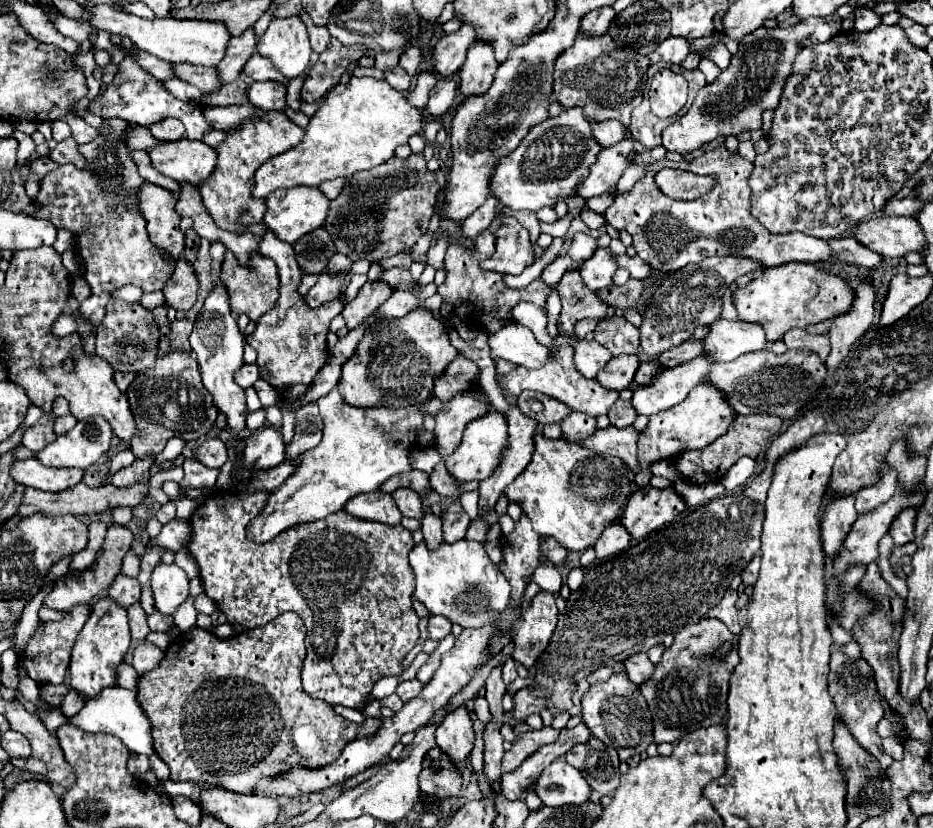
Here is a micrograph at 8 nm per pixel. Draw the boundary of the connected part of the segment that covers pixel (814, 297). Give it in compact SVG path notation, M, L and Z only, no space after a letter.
M806 262L766 268L750 284L732 292L732 304L738 312L738 318L760 324L766 332L768 344L782 340L782 336L792 328L806 328L848 312L852 300L854 290L840 276L822 272L814 264Z

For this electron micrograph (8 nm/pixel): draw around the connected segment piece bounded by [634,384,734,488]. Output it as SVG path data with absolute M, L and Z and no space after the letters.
M698 384L690 392L690 396L686 396L686 400L682 404L676 404L670 410L664 410L660 414L650 416L646 430L640 434L638 439L637 459L640 470L635 474L634 484L638 488L648 486L648 482L652 478L650 476L650 464L654 464L658 460L674 458L686 450L706 448L708 444L712 444L718 436L722 436L728 430L732 420L734 420L734 412L730 410L724 396L708 384Z

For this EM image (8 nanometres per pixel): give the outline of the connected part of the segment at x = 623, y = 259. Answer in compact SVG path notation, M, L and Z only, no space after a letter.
M622 254L622 256L616 256L616 262L618 262L618 268L628 270L630 276L636 278L636 280L644 280L644 278L648 278L648 274L650 274L650 266L644 264L638 256Z

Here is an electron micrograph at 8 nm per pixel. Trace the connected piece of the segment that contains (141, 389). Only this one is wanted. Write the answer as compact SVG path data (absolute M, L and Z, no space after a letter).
M172 350L160 356L152 370L138 374L134 384L126 390L126 396L138 426L138 434L130 440L130 448L136 456L160 454L166 442L174 436L182 440L198 440L212 430L216 420L212 396L202 384L198 362L188 352Z

